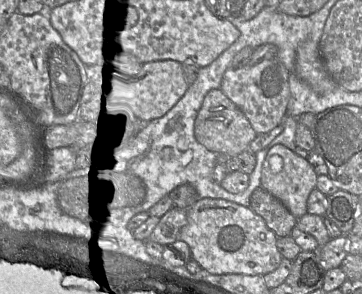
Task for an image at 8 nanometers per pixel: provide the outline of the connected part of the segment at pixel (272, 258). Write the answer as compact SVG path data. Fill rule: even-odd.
M198 198L197 201L187 209L187 223L180 229L179 239L189 245L191 251L190 259L194 259L198 264L211 274L245 274L245 275L265 275L277 269L282 260L282 255L277 248L278 236L266 225L265 220L256 214L251 207L245 207L238 203L219 198Z

